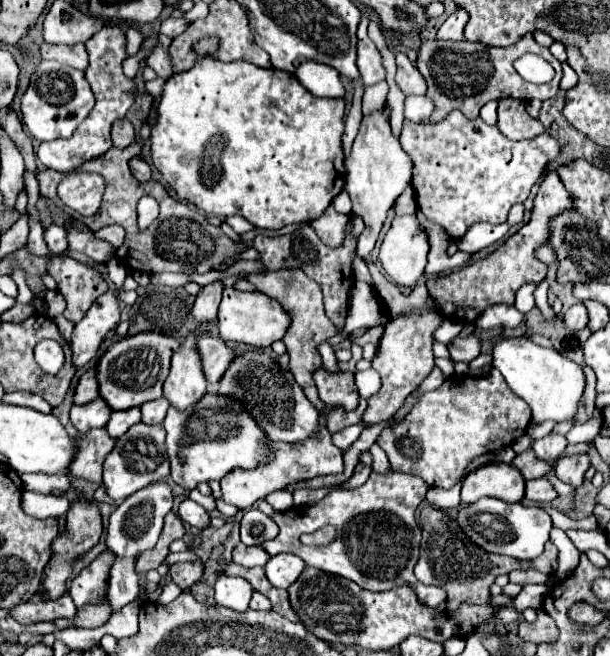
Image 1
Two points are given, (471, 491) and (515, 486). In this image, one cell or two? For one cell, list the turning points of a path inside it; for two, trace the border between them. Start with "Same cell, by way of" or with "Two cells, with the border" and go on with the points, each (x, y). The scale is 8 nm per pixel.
Same cell, by way of (494, 488)

